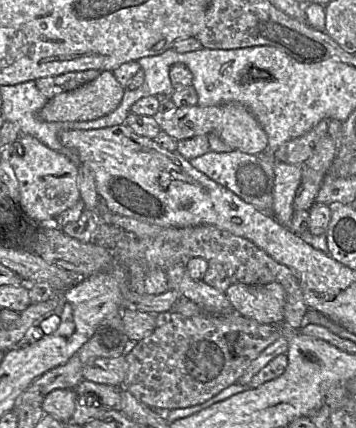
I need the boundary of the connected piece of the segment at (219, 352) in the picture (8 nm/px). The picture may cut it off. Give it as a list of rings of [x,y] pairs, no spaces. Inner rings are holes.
[[[172,311],[161,312],[156,315],[156,327],[154,331],[149,336],[138,341],[131,352],[125,356],[128,369],[123,386],[140,402],[144,403],[152,409],[171,410],[195,406],[209,400],[223,389],[236,383],[237,380],[243,375],[250,363],[280,336],[281,334],[277,325],[259,323],[253,319],[243,317],[236,311],[232,313],[212,313],[207,311],[206,314],[192,317],[186,317]]]

